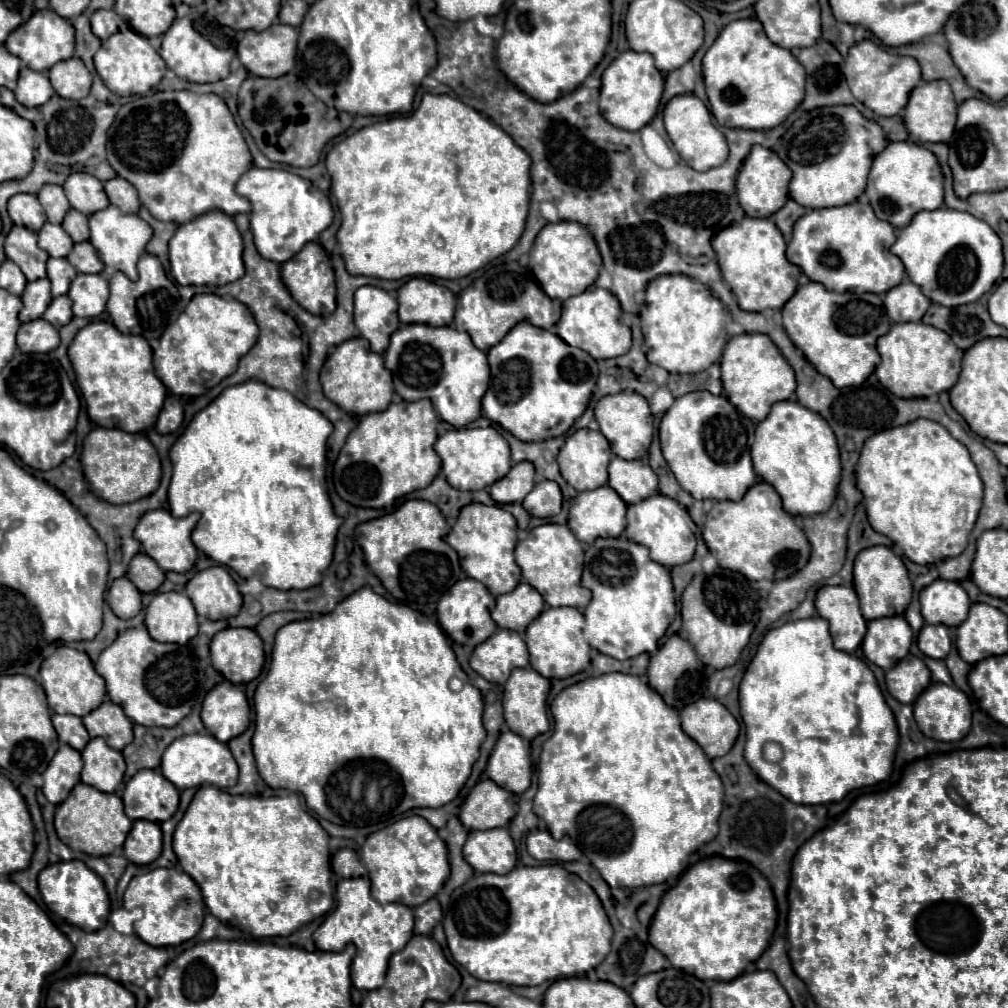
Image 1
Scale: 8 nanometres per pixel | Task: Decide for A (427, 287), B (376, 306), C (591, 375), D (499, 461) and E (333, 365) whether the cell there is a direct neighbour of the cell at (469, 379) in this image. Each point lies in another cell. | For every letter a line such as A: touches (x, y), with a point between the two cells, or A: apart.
A: touches (426, 324)
B: touches (389, 338)
C: touches (488, 382)
D: touches (461, 427)
E: touches (386, 368)

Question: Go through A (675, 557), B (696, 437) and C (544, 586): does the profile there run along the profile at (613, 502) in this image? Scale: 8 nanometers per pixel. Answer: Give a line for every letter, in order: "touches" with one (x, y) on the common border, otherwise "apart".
A: touches (626, 518)
B: apart
C: touches (575, 535)

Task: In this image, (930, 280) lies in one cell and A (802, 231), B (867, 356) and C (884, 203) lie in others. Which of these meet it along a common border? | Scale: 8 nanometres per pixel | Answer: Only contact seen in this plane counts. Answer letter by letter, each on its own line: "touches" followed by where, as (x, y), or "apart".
A: touches (897, 255)
B: apart
C: touches (917, 213)

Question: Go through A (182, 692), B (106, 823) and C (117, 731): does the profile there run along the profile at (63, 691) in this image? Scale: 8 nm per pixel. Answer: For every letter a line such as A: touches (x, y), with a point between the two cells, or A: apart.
A: touches (102, 677)
B: apart
C: touches (95, 708)

